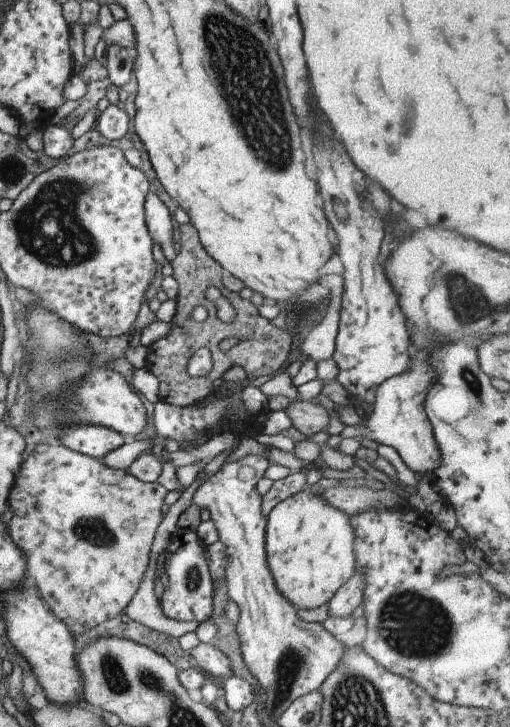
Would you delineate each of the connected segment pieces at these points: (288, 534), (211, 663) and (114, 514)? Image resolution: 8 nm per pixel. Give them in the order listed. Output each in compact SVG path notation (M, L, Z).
M307 486L298 494L277 504L267 516L264 546L266 546L266 562L276 582L278 592L290 600L296 609L311 610L328 603L336 591L348 582L355 573L356 554L354 554L354 526L350 524L350 515L336 510L326 504L318 486Z
M200 643L190 652L193 664L214 677L227 679L234 675L230 659L211 643Z
M45 441L39 444L35 451L31 453L20 466L18 478L14 482L14 488L9 496L9 509L12 510L13 516L9 520L9 535L12 542L22 550L22 554L26 556L26 576L39 590L47 608L52 610L52 614L62 620L72 634L84 634L88 629L96 628L100 623L116 618L130 604L130 600L134 598L134 594L138 592L144 574L148 570L150 564L150 552L154 534L156 534L160 522L162 522L162 506L164 506L168 491L158 481L144 482L131 472L108 468L102 462L93 456L88 456L79 452L74 452L66 446L53 441Z

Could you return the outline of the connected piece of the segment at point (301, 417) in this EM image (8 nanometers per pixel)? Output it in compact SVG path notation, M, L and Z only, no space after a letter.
M290 401L284 410L292 421L292 431L296 432L296 435L307 438L326 431L330 426L328 410L314 402Z

